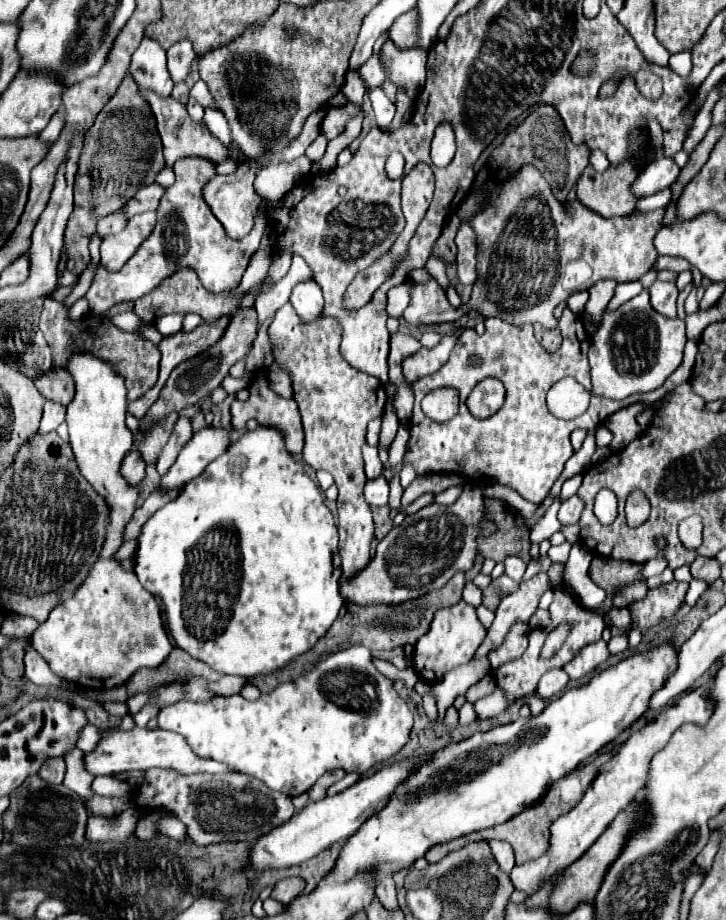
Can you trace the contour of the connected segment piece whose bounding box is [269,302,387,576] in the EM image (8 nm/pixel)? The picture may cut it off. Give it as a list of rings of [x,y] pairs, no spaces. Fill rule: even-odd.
[[[287,302],[281,306],[269,326],[269,340],[271,344],[277,342],[285,350],[285,362],[277,362],[277,354],[273,354],[273,362],[283,366],[293,380],[293,398],[299,404],[301,418],[303,418],[303,428],[305,428],[305,448],[303,448],[303,458],[305,462],[315,468],[315,470],[325,470],[333,476],[335,486],[339,490],[337,496],[337,510],[339,510],[339,554],[343,560],[343,574],[355,574],[369,562],[369,544],[373,538],[373,518],[371,518],[371,508],[365,502],[363,488],[365,488],[365,470],[363,470],[363,456],[361,456],[361,446],[365,444],[365,428],[367,422],[383,414],[383,406],[387,402],[387,394],[383,384],[355,368],[351,368],[339,354],[341,344],[341,325],[335,318],[319,318],[317,322],[311,324],[301,324],[297,322],[297,314]]]

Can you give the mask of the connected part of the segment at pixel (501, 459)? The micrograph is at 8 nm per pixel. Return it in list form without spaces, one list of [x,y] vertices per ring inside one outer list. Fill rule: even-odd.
[[[569,308],[563,310],[563,316],[559,318],[559,330],[563,336],[563,344],[555,354],[547,354],[539,342],[533,336],[533,324],[525,326],[509,326],[507,322],[501,322],[499,318],[487,318],[485,320],[485,334],[475,334],[475,330],[465,328],[447,360],[447,364],[437,370],[435,374],[423,376],[417,382],[413,382],[415,392],[415,408],[411,414],[411,426],[409,426],[409,442],[405,448],[403,464],[411,464],[415,472],[421,474],[437,474],[437,472],[453,472],[453,474],[465,474],[471,480],[481,480],[487,476],[497,478],[499,482],[511,486],[517,490],[525,500],[533,504],[541,504],[545,496],[549,494],[551,486],[563,472],[565,462],[573,454],[573,446],[569,442],[569,434],[577,428],[581,430],[595,430],[603,416],[611,416],[613,412],[635,404],[635,402],[655,402],[661,400],[669,390],[675,390],[685,380],[691,378],[695,354],[697,354],[697,342],[687,342],[687,352],[683,356],[681,366],[667,378],[667,382],[649,394],[635,394],[627,400],[607,400],[591,396],[591,404],[585,414],[573,418],[573,420],[561,420],[555,418],[545,404],[545,396],[549,388],[559,382],[561,378],[575,378],[585,390],[591,390],[589,382],[589,362],[587,362],[587,348],[589,348],[589,336],[583,328],[583,322],[577,314],[573,314]],[[471,354],[477,354],[483,362],[481,366],[467,366],[467,358]],[[485,378],[497,378],[503,382],[507,394],[505,404],[493,414],[491,418],[477,420],[469,414],[465,406],[465,398],[469,392],[477,386],[477,382]],[[437,388],[455,388],[459,392],[459,412],[455,418],[447,420],[445,424],[433,422],[427,416],[421,418],[421,400],[425,394],[437,390]]]

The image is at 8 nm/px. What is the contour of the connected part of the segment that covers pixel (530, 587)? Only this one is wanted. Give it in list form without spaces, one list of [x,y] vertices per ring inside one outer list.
[[[539,572],[535,574],[531,580],[523,580],[521,586],[505,596],[495,612],[495,620],[491,624],[491,628],[487,630],[485,640],[481,642],[481,646],[477,648],[477,658],[487,656],[489,650],[493,650],[493,646],[497,646],[497,642],[501,642],[501,638],[505,638],[505,630],[509,630],[509,626],[513,626],[513,622],[529,622],[529,618],[533,616],[533,612],[537,610],[539,598],[543,596],[543,592],[551,590],[551,580],[547,576],[547,572]]]

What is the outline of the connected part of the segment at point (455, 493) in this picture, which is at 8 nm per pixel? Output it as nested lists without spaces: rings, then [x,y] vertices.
[[[463,484],[452,486],[451,488],[448,488],[447,490],[436,494],[434,502],[445,506],[449,506],[453,504],[453,502],[455,502],[455,500],[457,500],[457,498],[461,495],[463,488]]]

